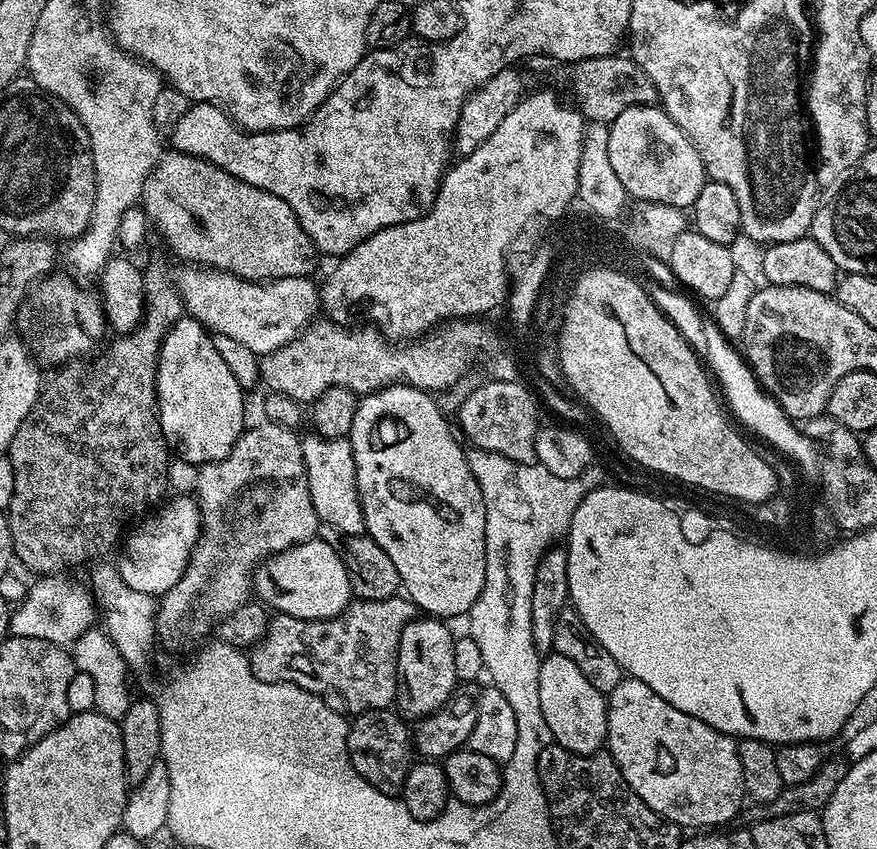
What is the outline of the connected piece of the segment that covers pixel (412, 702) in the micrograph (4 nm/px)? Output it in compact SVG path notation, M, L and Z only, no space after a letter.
M413 618L402 630L396 659L396 704L405 717L423 718L437 712L457 691L454 632L444 624L440 618Z

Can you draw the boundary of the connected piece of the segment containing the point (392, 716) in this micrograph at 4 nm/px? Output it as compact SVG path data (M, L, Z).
M370 708L359 713L348 729L348 753L350 762L374 790L382 790L387 796L396 796L403 789L406 774L414 763L414 745L410 728L403 724L399 711L392 708Z

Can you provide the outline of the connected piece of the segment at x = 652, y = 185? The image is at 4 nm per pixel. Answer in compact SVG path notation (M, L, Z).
M639 104L622 110L608 125L610 166L633 201L691 209L698 190L706 183L704 163L690 138L656 104Z

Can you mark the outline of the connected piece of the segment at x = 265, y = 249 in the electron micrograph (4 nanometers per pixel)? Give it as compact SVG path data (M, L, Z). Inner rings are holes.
M168 150L161 155L157 160L156 165L152 167L152 172L146 178L144 183L144 195L142 197L142 207L147 214L151 227L160 231L162 239L168 243L168 248L177 256L178 259L184 260L180 262L187 262L192 266L203 266L206 268L215 268L218 272L228 272L230 275L237 276L243 280L258 280L261 282L271 282L274 280L281 280L282 278L294 278L295 276L311 277L312 271L316 268L316 259L318 253L316 247L312 244L312 239L306 234L306 230L302 230L302 226L298 222L298 218L290 206L280 200L275 200L272 196L264 195L264 192L258 192L248 185L236 183L236 179L218 166L214 166L210 162L206 162L197 156L191 156L185 152L178 152L175 150Z

